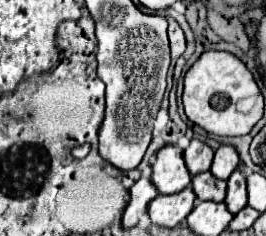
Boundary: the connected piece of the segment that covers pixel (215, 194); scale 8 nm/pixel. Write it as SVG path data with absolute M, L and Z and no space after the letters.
M202 172L192 178L192 188L198 196L198 200L212 200L222 202L226 198L226 182L214 178L210 172Z

